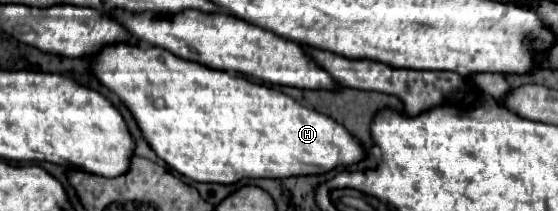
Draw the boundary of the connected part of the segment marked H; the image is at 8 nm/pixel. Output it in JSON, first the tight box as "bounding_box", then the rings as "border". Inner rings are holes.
{"bounding_box":[92,45,366,185],"border":[[[112,45],[94,57],[92,71],[126,103],[158,157],[192,181],[232,185],[240,179],[322,175],[340,165],[354,165],[366,155],[362,143],[346,127],[310,107],[300,105],[282,91],[264,83],[248,81],[242,75],[214,71],[200,63],[184,61],[160,47]]]}

